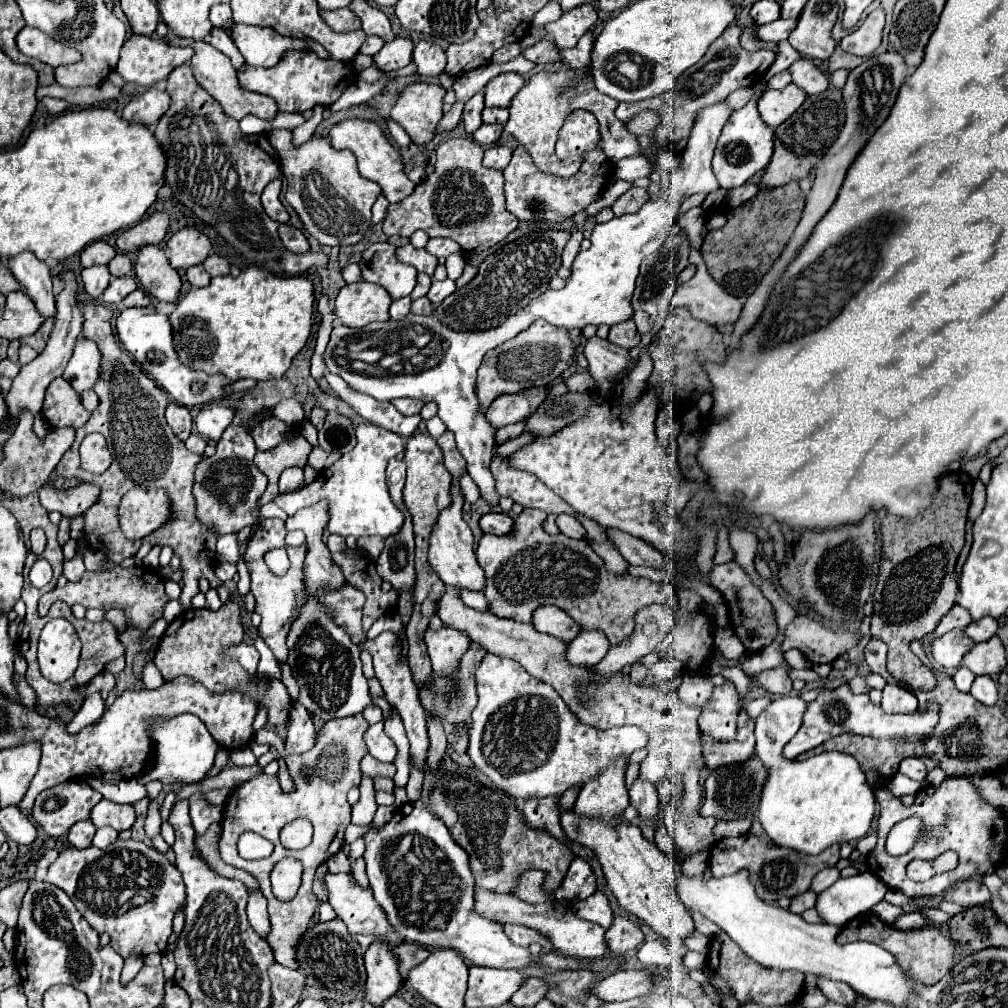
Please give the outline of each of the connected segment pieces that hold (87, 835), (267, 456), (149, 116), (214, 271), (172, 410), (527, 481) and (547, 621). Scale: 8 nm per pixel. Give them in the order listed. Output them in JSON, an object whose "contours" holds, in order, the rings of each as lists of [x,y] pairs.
{"contours":[[[[84,820],[84,822],[78,822],[70,828],[70,834],[68,834],[68,842],[76,848],[86,848],[92,844],[92,838],[94,838],[94,824],[90,820]]],[[[298,436],[294,442],[282,444],[282,448],[276,448],[274,452],[258,452],[256,454],[256,466],[268,476],[268,488],[260,498],[260,506],[274,500],[278,494],[278,476],[282,470],[290,466],[304,468],[308,462],[308,454],[312,452],[312,446],[306,442],[304,436]]],[[[150,88],[144,96],[134,98],[122,110],[122,116],[130,122],[142,122],[152,126],[170,108],[170,94],[164,88]]],[[[208,256],[204,262],[204,268],[206,268],[206,272],[210,274],[210,276],[222,276],[222,274],[228,274],[228,262],[224,260],[224,258],[220,258],[220,256]]],[[[170,402],[168,408],[166,408],[166,420],[170,424],[170,428],[174,430],[174,434],[180,438],[180,440],[186,440],[190,436],[190,430],[192,430],[192,416],[190,416],[190,410],[176,404],[176,402]]],[[[494,456],[492,474],[496,478],[496,492],[500,496],[510,496],[524,508],[540,508],[548,514],[576,514],[576,510],[540,482],[536,474],[510,466],[508,456]]],[[[542,606],[538,608],[538,612],[534,612],[534,628],[564,642],[572,642],[582,630],[580,624],[576,624],[570,616],[566,616],[560,608],[554,606]]]]}

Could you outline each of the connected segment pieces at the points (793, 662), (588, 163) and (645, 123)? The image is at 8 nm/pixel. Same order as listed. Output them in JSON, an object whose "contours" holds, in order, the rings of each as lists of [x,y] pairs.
{"contours":[[[[790,649],[784,653],[784,659],[788,662],[789,666],[793,669],[811,669],[812,664],[798,649]]],[[[584,110],[584,124],[590,124],[592,142],[586,146],[588,148],[586,160],[584,160],[584,164],[576,176],[558,178],[552,174],[544,174],[534,166],[526,148],[518,146],[514,150],[514,156],[508,164],[508,168],[504,170],[504,178],[506,178],[504,192],[506,192],[506,208],[518,220],[526,220],[526,222],[546,220],[550,224],[558,224],[558,222],[564,222],[566,218],[574,216],[576,212],[582,212],[590,202],[596,202],[602,198],[602,192],[608,188],[608,182],[612,180],[612,176],[610,176],[612,170],[608,170],[608,158],[600,148],[598,120],[586,110]]],[[[642,112],[638,118],[628,122],[626,128],[632,134],[648,134],[654,128],[654,124],[658,124],[658,114],[656,112]]]]}

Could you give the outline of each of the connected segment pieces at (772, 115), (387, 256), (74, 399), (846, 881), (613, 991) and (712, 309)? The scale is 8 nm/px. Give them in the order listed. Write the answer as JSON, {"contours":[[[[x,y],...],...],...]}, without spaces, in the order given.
{"contours":[[[[788,84],[782,90],[766,90],[758,100],[758,110],[762,120],[770,128],[776,128],[784,120],[788,120],[804,100],[806,92],[802,92],[802,88],[798,88],[796,84]]],[[[388,242],[370,244],[362,254],[360,268],[366,282],[384,286],[392,300],[398,300],[402,296],[410,296],[416,286],[418,272],[410,264],[402,264],[394,252],[396,246]]],[[[58,378],[48,386],[42,414],[52,428],[80,428],[90,418],[90,412],[82,406],[80,396],[74,388],[70,388],[70,384],[66,384],[64,378]]],[[[862,872],[850,878],[838,878],[830,888],[818,894],[816,910],[824,922],[844,926],[848,920],[862,912],[868,912],[886,894],[886,884],[870,872]]],[[[618,970],[616,974],[608,976],[594,988],[594,996],[602,1002],[618,1002],[618,1000],[630,1000],[638,998],[646,992],[650,992],[652,984],[656,982],[648,978],[648,970]]],[[[700,265],[690,282],[676,288],[672,306],[686,306],[694,318],[712,326],[736,324],[742,312],[742,302],[724,292]]]]}

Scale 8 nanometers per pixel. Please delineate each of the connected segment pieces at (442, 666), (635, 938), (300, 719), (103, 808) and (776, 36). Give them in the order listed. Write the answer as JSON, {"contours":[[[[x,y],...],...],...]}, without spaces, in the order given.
{"contours":[[[[454,628],[426,630],[424,642],[428,646],[428,654],[432,658],[432,668],[442,674],[452,674],[458,666],[458,660],[466,648],[470,648],[470,638],[462,636],[462,632],[454,632]]],[[[614,914],[614,920],[610,928],[606,930],[606,942],[612,954],[622,956],[630,950],[634,950],[638,944],[644,942],[644,934],[636,922],[632,922],[626,916]]],[[[298,702],[290,708],[290,722],[288,722],[288,736],[286,736],[286,750],[294,754],[308,752],[314,748],[318,738],[318,726],[308,716],[306,708]]],[[[100,800],[92,808],[92,822],[96,824],[96,828],[112,826],[118,832],[122,832],[122,830],[132,828],[134,820],[136,820],[134,808],[128,806],[128,804],[126,806],[120,806],[120,804],[114,804],[110,800]]],[[[778,18],[776,22],[758,26],[758,38],[766,42],[782,42],[790,36],[790,32],[796,28],[796,20],[784,20]]]]}

